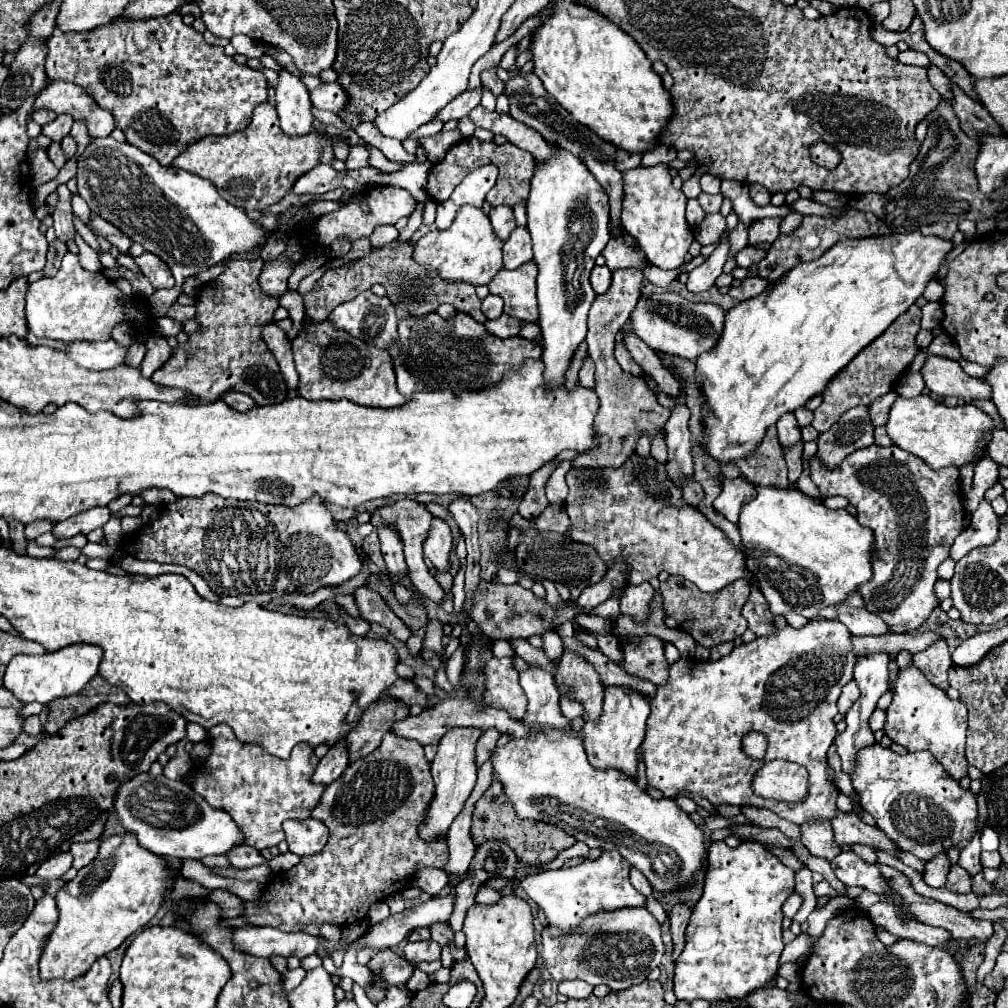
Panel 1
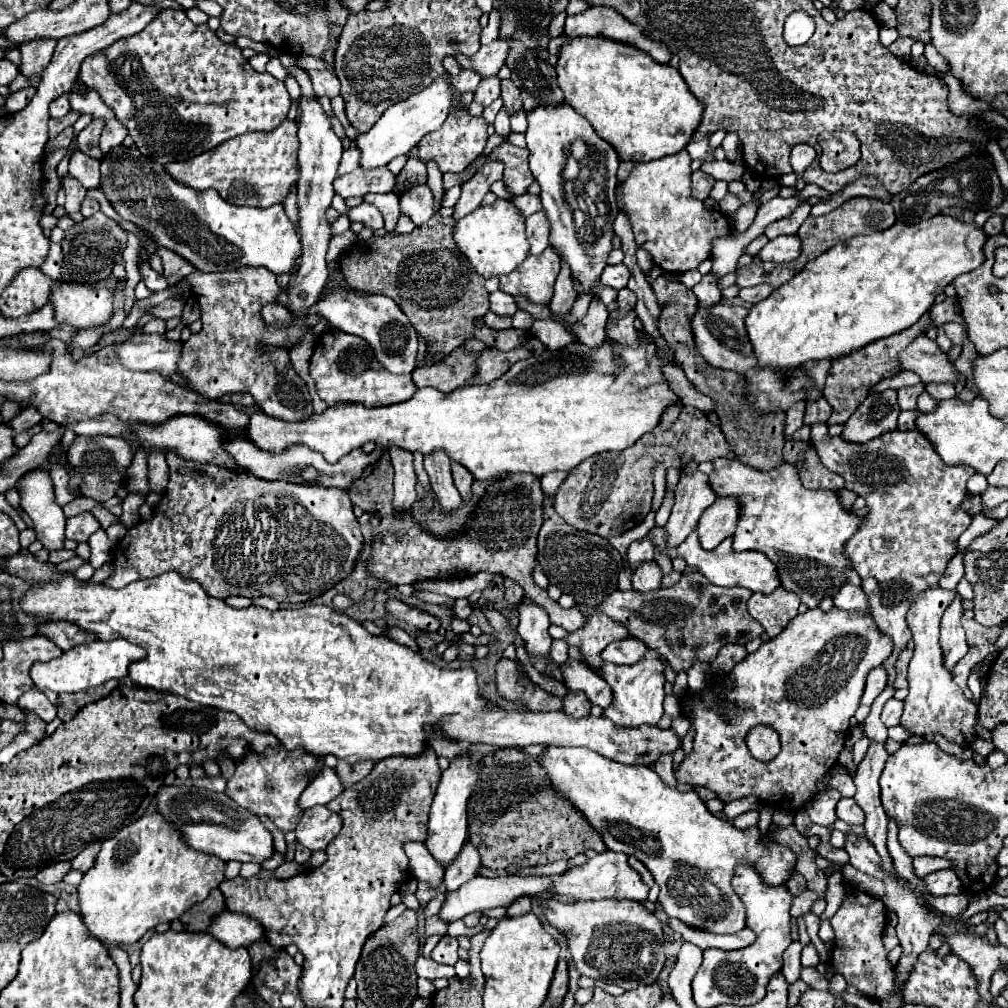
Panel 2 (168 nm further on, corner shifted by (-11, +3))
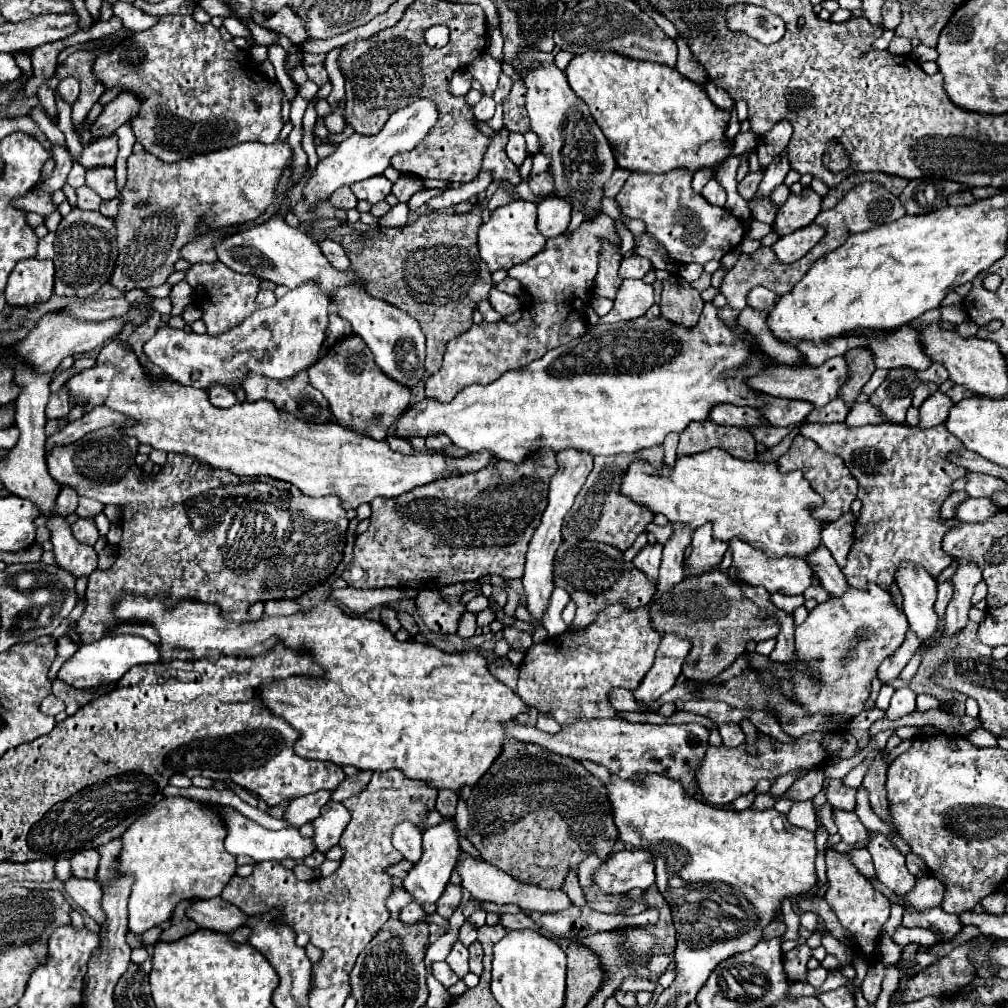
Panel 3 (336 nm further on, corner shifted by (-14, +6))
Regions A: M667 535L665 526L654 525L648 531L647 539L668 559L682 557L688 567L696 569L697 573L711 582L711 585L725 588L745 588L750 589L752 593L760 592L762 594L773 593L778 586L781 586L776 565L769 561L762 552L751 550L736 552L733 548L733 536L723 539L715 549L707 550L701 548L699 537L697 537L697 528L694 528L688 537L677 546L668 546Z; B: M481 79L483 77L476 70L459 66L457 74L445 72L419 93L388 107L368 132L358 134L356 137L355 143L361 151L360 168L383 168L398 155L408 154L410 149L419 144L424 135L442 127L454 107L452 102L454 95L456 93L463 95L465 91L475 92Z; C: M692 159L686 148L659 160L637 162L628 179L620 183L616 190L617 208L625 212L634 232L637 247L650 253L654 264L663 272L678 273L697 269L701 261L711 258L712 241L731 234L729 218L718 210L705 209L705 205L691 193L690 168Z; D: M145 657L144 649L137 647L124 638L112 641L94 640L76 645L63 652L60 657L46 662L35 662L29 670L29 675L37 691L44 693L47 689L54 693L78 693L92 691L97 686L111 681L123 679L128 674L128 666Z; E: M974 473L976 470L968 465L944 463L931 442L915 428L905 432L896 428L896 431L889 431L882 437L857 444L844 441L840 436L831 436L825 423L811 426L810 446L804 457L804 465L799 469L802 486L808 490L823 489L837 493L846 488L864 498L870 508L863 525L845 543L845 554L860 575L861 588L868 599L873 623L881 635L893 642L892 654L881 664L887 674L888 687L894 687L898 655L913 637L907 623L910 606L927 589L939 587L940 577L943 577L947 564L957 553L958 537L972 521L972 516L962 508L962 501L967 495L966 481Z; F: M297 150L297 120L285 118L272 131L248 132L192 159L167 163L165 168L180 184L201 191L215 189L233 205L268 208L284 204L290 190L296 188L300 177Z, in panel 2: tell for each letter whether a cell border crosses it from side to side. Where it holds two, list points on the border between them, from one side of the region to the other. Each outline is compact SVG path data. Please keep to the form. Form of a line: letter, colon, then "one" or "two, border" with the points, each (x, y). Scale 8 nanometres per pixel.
A: one
B: one
C: one
D: one
E: two, border (810, 445), (815, 449), (819, 460), (843, 479), (844, 487)
F: one

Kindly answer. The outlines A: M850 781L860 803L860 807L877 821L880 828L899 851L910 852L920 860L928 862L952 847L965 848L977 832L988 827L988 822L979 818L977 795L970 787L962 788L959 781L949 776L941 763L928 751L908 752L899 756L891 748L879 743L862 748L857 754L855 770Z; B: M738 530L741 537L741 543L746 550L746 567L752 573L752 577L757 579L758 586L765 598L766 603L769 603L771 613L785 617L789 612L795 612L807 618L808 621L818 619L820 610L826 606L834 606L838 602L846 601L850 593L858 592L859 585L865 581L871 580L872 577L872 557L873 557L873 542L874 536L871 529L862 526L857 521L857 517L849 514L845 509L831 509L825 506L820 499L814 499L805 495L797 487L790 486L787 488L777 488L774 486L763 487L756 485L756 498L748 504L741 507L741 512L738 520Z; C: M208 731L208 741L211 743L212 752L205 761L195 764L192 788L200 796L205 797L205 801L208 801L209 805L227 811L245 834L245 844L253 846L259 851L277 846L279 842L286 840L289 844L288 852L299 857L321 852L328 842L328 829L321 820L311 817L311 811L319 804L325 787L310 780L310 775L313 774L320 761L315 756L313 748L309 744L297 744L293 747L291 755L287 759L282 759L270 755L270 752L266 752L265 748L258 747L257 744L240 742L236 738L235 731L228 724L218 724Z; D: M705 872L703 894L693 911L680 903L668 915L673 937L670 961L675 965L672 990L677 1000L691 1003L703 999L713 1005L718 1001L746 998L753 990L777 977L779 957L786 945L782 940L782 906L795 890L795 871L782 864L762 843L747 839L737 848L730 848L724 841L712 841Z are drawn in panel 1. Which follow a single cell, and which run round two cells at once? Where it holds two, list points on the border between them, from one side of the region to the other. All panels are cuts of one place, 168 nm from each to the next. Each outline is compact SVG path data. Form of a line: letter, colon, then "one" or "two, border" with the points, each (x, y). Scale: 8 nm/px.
A: one
B: one
C: two, border (310, 817), (287, 819), (281, 825), (285, 839)
D: two, border (692, 911), (685, 929), (684, 947), (679, 953), (675, 964)

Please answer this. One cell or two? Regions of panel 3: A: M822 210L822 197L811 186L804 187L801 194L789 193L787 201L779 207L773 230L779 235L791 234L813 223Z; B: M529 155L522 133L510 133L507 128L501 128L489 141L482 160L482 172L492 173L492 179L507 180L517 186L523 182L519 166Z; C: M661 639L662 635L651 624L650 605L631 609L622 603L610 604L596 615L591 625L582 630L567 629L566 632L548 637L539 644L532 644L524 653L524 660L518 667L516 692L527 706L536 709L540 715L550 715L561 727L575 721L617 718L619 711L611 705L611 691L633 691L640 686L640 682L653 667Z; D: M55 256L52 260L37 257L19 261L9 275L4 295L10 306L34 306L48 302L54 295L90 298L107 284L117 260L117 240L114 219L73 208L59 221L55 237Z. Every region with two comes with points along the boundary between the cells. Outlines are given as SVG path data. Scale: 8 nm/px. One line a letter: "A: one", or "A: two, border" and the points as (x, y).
A: one
B: two, border (509, 132), (507, 134), (505, 152), (518, 167)
C: one
D: two, border (52, 260), (53, 277), (54, 294)

